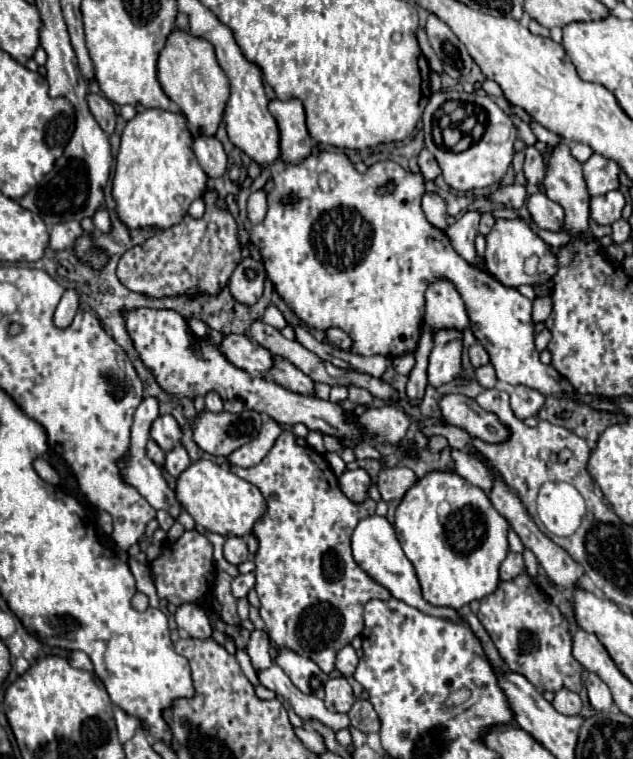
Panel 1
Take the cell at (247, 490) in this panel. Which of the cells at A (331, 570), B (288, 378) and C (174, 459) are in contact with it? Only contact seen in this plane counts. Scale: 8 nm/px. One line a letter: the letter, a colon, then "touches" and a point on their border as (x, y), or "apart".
A: touches (252, 485)
B: apart
C: touches (183, 469)

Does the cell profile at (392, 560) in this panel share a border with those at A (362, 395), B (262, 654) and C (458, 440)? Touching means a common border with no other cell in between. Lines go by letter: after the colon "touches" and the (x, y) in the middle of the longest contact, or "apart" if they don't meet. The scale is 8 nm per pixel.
A: apart
B: apart
C: apart

